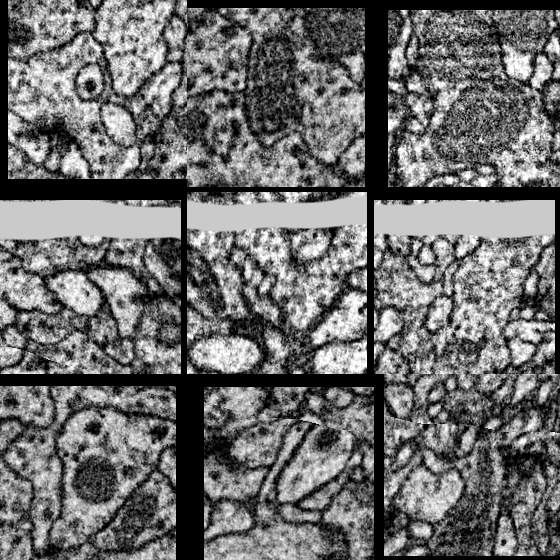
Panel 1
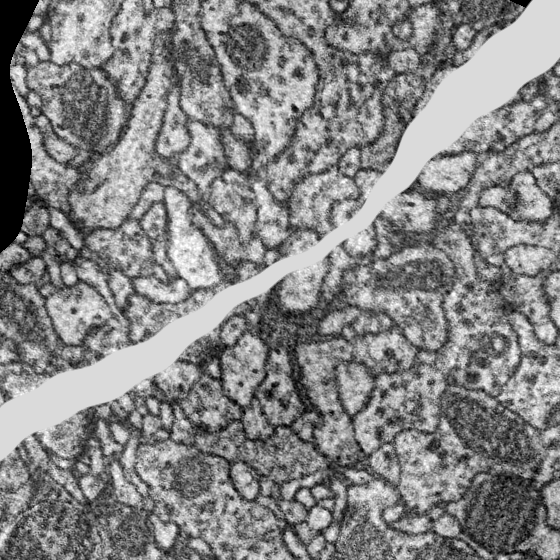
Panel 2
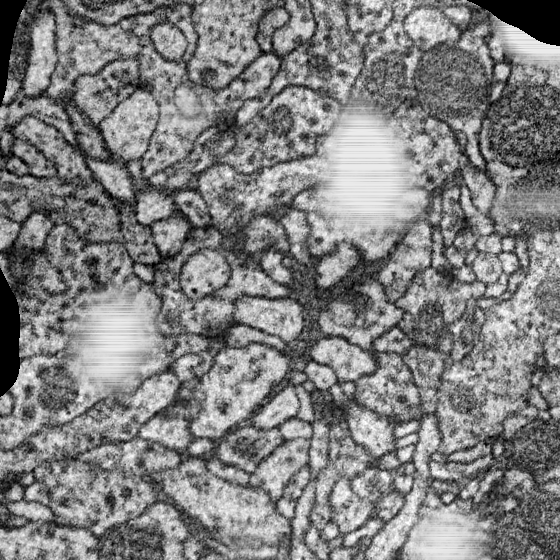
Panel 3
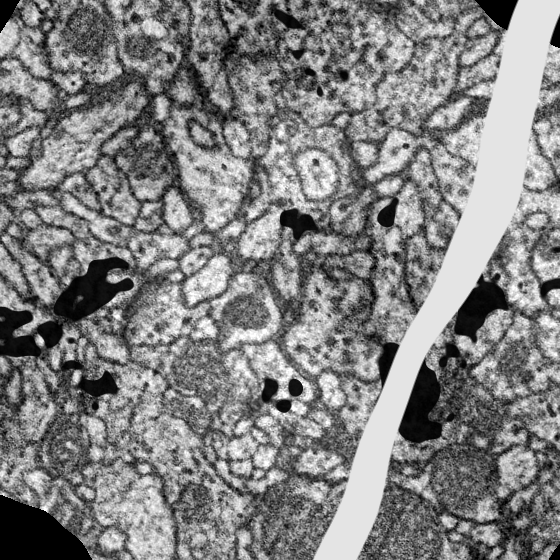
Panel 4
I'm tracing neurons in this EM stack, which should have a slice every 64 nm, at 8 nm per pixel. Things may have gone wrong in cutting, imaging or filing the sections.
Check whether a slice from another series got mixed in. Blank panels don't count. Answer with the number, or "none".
none

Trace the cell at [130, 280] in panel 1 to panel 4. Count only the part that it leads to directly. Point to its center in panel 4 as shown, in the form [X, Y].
[365, 154]

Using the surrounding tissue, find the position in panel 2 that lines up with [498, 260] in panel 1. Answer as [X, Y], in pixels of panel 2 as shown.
[262, 559]

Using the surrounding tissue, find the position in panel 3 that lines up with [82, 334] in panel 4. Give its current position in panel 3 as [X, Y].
[428, 459]

